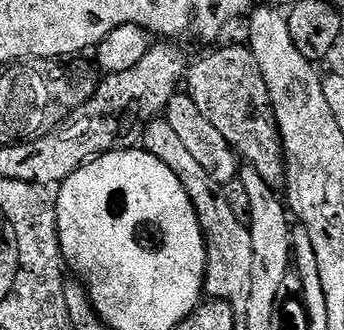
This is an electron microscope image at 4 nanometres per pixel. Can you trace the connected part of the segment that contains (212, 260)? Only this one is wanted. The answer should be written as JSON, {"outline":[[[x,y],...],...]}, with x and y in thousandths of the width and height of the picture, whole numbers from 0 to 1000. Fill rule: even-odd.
{"outline":[[[456,361],[430,376],[413,439],[427,464],[471,482],[471,494],[483,494],[483,506],[517,530],[517,555],[529,555],[570,633],[599,748],[593,888],[608,903],[660,912],[677,930],[706,927],[727,906],[727,833],[738,833],[738,736],[718,679],[683,658],[680,639],[669,639],[669,615],[657,615],[642,564],[610,542],[596,512],[558,479],[552,458],[541,458],[485,361]]]}

